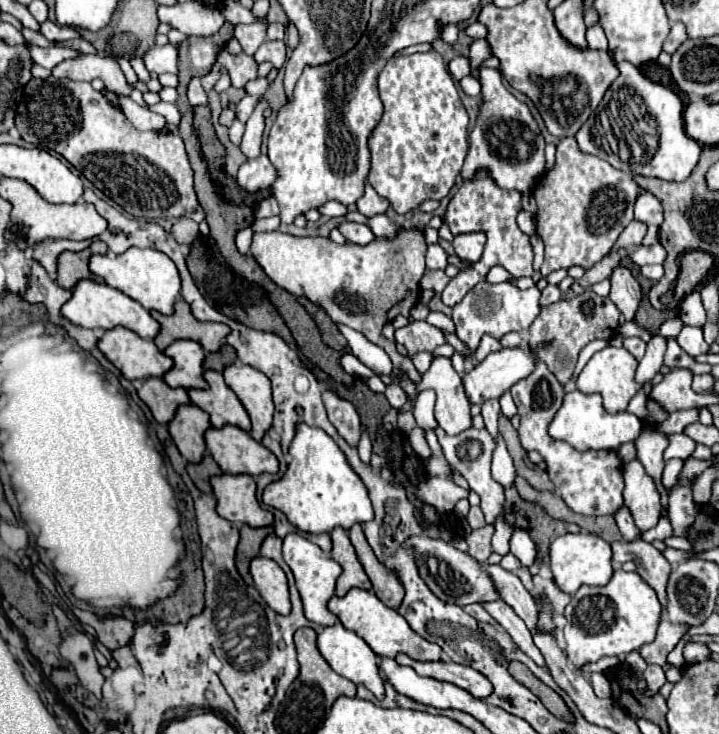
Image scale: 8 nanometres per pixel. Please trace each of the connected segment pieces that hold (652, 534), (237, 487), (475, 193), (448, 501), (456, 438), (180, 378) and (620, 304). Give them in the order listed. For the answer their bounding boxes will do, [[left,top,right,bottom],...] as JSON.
[[641,517,673,541],[211,475,275,527],[443,169,535,307],[417,477,469,513],[435,427,505,523],[163,341,207,389],[609,267,641,321]]

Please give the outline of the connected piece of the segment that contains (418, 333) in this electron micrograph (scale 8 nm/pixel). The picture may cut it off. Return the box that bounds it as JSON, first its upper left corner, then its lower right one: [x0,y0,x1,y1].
[395,321,445,355]

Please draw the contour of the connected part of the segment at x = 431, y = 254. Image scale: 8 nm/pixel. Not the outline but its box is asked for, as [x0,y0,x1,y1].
[427,245,447,269]

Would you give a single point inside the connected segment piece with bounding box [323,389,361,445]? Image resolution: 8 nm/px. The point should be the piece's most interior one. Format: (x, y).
(342, 414)

